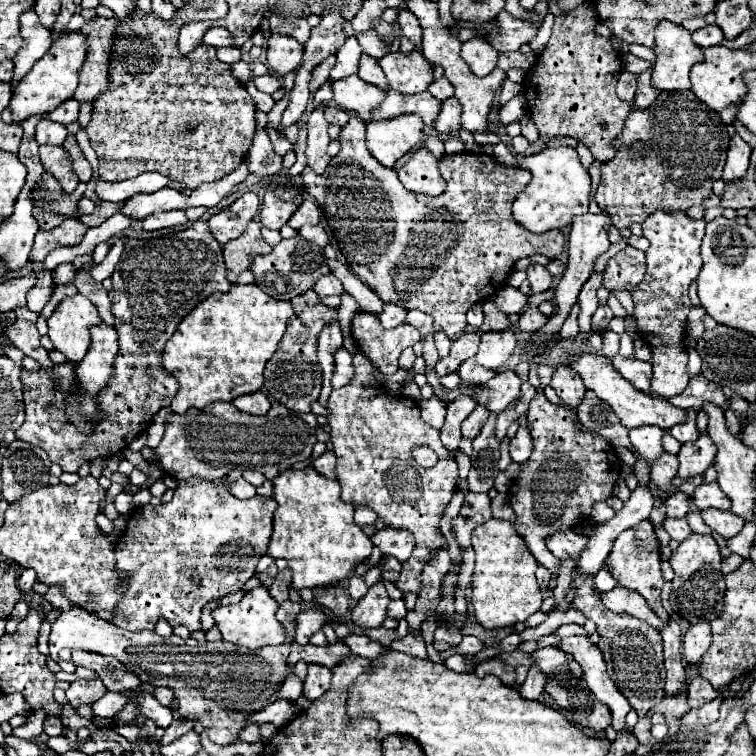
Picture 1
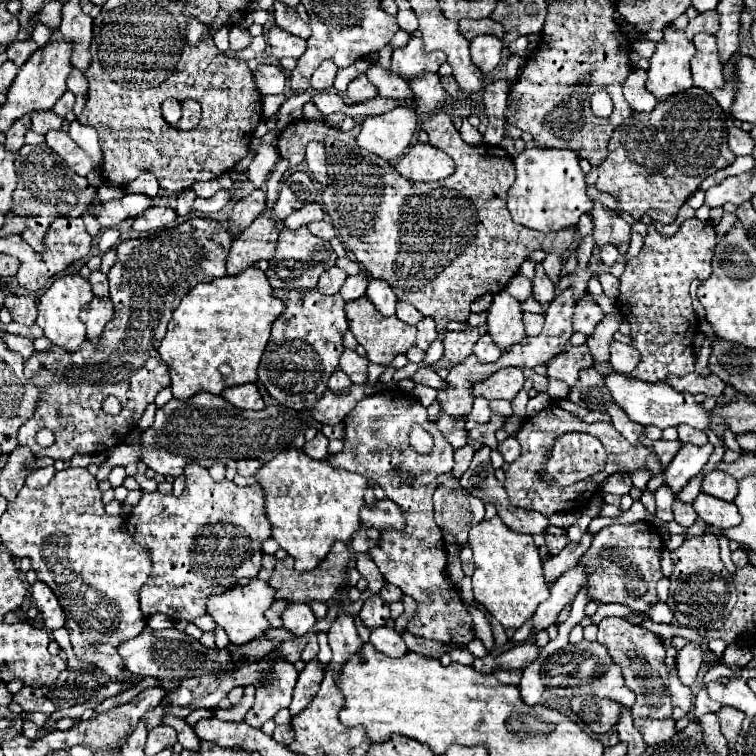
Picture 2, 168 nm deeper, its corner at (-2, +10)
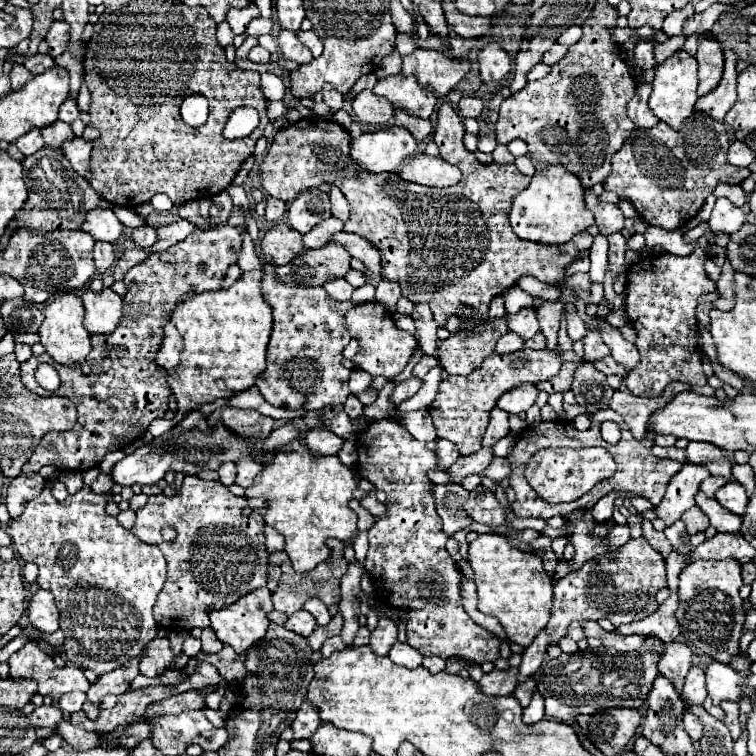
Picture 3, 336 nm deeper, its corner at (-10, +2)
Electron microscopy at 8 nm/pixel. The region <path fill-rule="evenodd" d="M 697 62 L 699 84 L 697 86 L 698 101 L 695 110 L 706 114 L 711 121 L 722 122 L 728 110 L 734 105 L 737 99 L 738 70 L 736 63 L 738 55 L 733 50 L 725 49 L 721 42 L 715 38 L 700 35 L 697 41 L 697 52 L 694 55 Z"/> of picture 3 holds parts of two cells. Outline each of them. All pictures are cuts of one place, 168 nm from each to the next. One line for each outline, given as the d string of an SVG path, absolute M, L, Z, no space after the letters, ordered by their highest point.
M700 35L697 41L697 52L694 55L697 62L699 84L698 97L705 96L718 86L722 76L725 59L723 45L715 38Z
M723 49L725 64L723 67L723 76L714 90L698 97L695 110L706 114L711 121L722 122L728 110L734 105L737 99L737 79L738 70L736 63L739 60L738 55L733 50Z

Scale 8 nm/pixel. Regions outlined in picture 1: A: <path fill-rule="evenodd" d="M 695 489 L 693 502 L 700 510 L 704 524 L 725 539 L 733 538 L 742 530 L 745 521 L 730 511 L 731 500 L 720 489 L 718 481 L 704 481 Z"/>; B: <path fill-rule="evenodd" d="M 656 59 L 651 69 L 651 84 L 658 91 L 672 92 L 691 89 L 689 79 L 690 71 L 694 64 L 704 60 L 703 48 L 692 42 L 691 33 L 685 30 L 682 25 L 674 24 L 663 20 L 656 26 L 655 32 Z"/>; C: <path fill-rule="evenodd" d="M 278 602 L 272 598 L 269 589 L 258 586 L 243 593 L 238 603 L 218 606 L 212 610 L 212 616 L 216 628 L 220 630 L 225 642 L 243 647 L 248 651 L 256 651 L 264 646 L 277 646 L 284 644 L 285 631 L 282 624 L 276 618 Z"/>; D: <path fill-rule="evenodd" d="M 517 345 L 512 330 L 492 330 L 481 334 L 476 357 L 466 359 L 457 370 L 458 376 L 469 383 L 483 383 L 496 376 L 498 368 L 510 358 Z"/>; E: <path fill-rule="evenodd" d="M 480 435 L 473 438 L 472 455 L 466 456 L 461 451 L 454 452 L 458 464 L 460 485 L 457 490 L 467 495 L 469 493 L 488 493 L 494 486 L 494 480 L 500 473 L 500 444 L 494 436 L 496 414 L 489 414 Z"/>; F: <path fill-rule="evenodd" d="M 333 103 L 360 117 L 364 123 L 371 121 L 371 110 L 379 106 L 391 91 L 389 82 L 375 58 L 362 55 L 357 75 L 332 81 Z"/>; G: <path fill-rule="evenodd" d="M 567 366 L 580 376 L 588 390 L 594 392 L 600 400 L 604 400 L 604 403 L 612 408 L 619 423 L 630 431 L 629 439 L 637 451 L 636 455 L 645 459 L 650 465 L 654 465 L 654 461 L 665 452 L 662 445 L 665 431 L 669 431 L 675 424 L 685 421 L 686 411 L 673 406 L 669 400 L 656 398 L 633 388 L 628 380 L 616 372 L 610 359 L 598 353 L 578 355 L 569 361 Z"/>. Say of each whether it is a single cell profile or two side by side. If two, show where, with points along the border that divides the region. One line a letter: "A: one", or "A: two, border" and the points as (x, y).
A: two, border (700, 511), (706, 507), (715, 507), (729, 511)
B: one
C: one
D: two, border (475, 357), (483, 367), (497, 369)
E: two, border (470, 458), (470, 466), (466, 477), (466, 489), (469, 492)
F: two, border (357, 74), (361, 79), (386, 92)
G: two, border (629, 430), (639, 425), (656, 425), (664, 431)

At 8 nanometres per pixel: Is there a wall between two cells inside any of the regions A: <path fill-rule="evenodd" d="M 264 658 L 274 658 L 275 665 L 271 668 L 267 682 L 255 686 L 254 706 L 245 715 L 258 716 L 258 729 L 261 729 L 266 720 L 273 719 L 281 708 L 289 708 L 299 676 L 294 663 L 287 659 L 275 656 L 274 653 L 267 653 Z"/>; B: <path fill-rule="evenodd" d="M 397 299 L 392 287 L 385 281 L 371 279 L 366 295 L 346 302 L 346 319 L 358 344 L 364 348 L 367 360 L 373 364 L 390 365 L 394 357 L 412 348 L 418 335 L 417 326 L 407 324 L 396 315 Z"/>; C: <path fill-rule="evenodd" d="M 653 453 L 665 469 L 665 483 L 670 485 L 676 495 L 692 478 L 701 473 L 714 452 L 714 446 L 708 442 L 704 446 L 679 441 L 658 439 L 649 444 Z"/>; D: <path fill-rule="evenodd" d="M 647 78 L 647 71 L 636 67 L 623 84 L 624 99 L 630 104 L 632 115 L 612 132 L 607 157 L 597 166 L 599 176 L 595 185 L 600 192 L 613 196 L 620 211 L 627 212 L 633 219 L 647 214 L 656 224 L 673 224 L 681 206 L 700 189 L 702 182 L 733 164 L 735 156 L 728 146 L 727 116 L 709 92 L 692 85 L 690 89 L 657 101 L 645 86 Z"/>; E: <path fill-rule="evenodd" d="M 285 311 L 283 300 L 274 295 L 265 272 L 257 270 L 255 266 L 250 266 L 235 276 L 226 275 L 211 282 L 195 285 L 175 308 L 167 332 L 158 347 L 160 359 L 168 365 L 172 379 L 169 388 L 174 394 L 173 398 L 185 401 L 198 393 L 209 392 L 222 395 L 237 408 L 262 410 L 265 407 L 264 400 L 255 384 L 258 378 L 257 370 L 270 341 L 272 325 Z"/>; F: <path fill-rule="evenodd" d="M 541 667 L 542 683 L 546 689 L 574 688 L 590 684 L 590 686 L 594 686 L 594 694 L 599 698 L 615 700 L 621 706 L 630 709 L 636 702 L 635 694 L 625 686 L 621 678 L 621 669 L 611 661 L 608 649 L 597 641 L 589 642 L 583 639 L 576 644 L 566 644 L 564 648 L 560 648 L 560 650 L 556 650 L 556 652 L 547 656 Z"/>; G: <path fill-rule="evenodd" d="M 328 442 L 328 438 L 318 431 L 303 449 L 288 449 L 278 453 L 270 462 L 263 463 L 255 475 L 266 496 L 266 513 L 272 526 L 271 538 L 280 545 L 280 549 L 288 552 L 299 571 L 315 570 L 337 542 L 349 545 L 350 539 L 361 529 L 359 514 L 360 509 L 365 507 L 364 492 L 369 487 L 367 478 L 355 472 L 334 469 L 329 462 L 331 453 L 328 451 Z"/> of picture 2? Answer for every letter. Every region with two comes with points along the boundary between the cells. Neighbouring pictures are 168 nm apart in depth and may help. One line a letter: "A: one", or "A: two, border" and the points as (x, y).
A: one
B: two, border (365, 296), (384, 315), (394, 316)
C: two, border (681, 443), (675, 456), (664, 468)
D: two, border (657, 101), (649, 111), (633, 111)
E: two, border (254, 383), (246, 382), (232, 385), (222, 394)
F: one
G: two, border (303, 449), (311, 457), (328, 461)

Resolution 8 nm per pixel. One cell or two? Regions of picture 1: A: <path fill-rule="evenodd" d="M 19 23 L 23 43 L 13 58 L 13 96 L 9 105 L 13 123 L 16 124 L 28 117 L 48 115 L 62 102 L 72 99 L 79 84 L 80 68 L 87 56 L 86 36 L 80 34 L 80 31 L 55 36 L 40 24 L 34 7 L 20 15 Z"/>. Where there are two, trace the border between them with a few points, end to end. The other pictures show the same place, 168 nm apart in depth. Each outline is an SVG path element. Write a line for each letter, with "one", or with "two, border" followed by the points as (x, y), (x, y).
A: two, border (54, 35), (49, 48), (15, 84), (15, 87)

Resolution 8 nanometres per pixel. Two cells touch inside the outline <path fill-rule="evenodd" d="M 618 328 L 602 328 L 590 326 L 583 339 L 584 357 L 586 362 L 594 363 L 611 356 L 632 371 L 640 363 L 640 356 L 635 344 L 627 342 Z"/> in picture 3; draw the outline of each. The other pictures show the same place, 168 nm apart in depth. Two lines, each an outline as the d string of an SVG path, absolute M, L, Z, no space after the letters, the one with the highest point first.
M590 326L590 330L601 334L602 341L608 346L612 358L626 366L629 371L632 371L635 366L640 363L640 356L635 344L627 342L618 328L602 328L602 326Z
M588 330L586 337L583 339L584 345L584 357L586 362L594 363L598 360L611 356L611 352L602 341L601 334L595 333L593 330Z

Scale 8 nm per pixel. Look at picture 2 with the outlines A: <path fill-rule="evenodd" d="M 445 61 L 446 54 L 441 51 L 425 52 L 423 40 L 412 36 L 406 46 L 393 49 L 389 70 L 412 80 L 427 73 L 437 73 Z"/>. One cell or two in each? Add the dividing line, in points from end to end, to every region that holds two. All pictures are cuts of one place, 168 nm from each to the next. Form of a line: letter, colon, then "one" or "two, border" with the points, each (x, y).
A: one

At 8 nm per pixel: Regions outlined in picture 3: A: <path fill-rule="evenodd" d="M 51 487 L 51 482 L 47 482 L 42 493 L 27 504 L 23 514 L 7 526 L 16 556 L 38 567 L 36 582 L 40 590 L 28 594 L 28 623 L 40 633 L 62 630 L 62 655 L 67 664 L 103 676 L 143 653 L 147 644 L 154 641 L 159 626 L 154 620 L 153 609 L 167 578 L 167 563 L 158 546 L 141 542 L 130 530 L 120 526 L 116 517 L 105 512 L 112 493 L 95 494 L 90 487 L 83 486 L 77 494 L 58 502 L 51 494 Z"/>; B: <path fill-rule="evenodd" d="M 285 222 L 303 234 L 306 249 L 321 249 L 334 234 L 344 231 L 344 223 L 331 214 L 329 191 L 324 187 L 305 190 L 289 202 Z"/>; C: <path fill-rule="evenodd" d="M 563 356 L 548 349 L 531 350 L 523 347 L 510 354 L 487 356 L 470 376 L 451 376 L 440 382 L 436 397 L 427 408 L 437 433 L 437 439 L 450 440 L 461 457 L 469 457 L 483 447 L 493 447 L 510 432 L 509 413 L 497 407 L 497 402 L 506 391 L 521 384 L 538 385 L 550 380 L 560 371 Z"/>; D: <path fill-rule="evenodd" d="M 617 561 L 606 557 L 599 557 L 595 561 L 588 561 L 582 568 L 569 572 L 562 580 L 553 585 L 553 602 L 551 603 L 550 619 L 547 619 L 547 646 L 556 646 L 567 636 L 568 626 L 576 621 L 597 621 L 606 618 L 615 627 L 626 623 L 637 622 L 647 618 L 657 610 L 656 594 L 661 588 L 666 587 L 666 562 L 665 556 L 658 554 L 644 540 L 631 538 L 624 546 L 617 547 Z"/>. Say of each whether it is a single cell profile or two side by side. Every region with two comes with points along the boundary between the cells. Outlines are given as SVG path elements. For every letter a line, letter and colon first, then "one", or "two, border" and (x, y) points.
A: two, border (40, 589), (47, 590), (53, 596), (58, 610), (59, 628)
B: two, border (332, 216), (320, 221), (303, 234)
C: two, border (496, 407), (489, 413), (489, 420), (481, 439), (482, 447)
D: one

